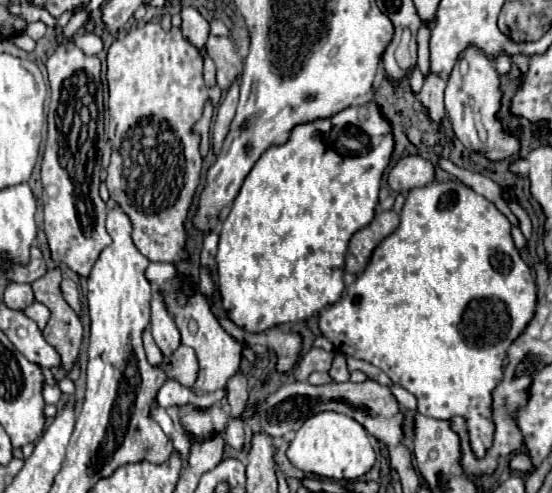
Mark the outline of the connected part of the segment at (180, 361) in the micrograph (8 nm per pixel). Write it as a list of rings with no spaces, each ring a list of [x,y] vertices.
[[[179,346],[169,358],[163,360],[161,368],[165,370],[167,378],[183,386],[193,386],[193,382],[197,380],[197,372],[199,372],[197,356],[193,348],[187,348],[187,346]]]

